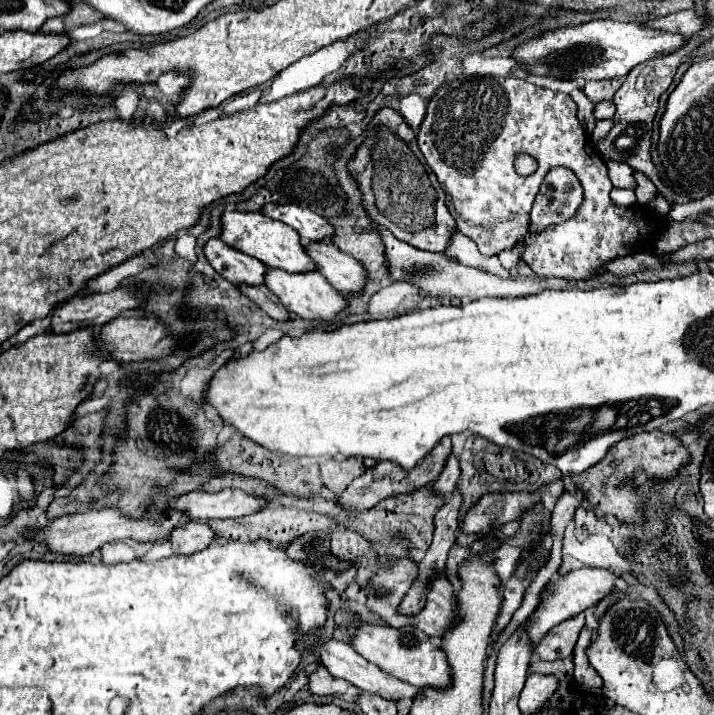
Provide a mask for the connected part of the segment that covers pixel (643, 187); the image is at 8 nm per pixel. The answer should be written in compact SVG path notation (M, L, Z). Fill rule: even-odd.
M634 172L634 178L638 182L638 188L636 188L636 198L640 204L648 204L654 196L656 196L656 186L652 180L648 180L642 172Z

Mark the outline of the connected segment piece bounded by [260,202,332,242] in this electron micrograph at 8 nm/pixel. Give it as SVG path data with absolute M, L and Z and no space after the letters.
M270 202L270 204L264 204L260 212L292 226L304 242L322 240L322 238L332 236L332 226L328 224L328 220L314 214L310 208L302 208L296 204L272 204Z

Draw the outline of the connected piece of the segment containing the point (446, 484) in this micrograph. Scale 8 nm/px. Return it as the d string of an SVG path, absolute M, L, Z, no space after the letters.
M454 456L448 458L446 462L446 468L442 470L440 478L434 482L434 494L440 494L440 496L450 496L456 482L458 482L458 476L460 476L460 466L458 466L458 460Z

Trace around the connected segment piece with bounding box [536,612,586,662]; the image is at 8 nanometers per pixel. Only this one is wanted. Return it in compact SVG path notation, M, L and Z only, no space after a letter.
M584 612L560 622L558 626L554 626L538 644L536 654L540 656L540 660L558 660L558 658L568 658L572 656L574 644L578 640L578 634L584 626L586 618Z

